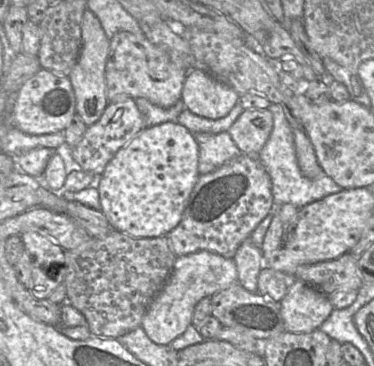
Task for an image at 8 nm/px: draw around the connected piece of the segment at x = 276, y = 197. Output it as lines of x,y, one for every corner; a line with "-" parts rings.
271,104
269,110
273,115
273,129
267,142
256,155
256,158
259,159
270,177
273,206
269,214
259,223
250,236
251,241
258,248
260,248
263,243
273,217
279,214
281,205
290,203
297,208
302,208
328,195
343,190
342,187
325,173
322,173
314,179
309,179
301,173
296,157
292,127
285,116
283,108
278,104

